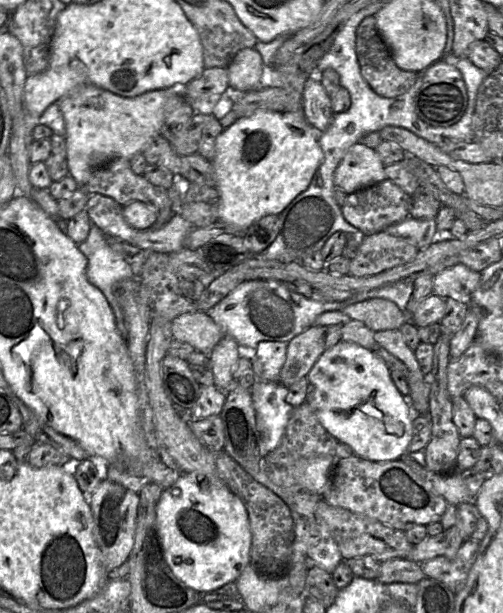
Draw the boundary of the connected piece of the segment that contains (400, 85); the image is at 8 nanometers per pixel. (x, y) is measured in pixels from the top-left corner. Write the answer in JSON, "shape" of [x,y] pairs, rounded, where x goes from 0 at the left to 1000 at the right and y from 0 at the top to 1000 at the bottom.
{"shape":[[[744,26],[726,28],[708,47],[708,88],[716,117],[744,150],[767,160],[783,160],[809,150],[833,119],[793,111],[777,85],[755,59]]]}

